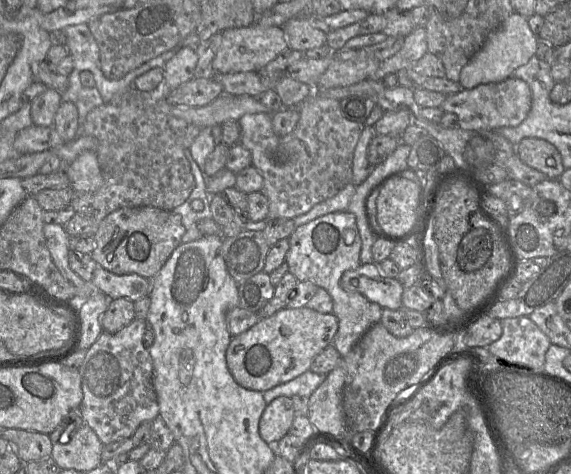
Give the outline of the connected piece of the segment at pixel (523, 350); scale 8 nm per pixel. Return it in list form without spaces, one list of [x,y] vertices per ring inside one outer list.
[[[519,316],[501,320],[501,337],[487,346],[495,357],[543,370],[545,354],[551,341],[528,317]]]

